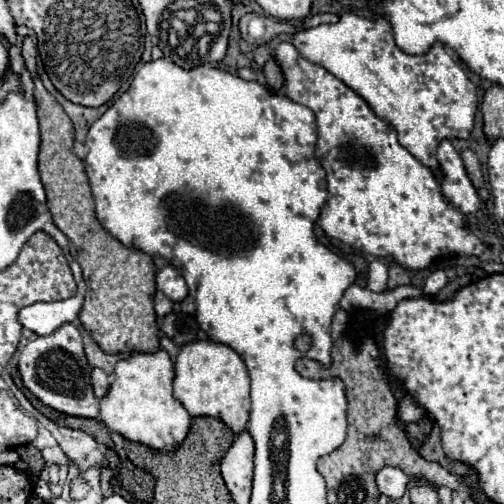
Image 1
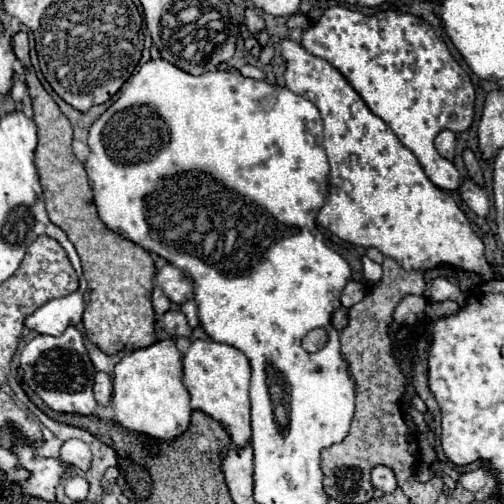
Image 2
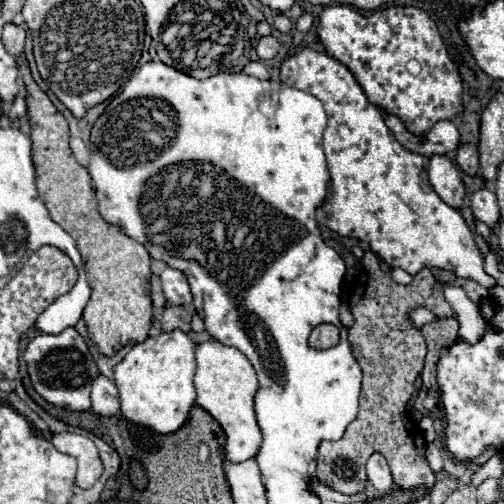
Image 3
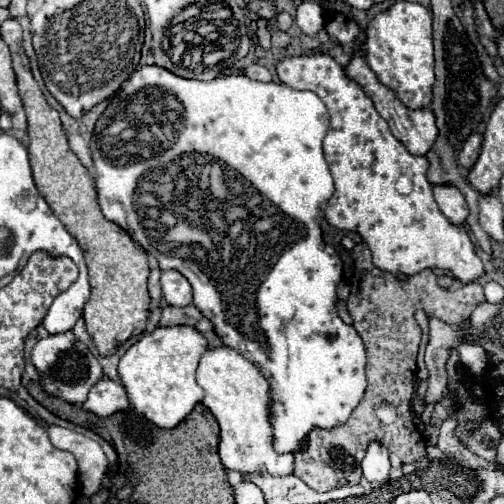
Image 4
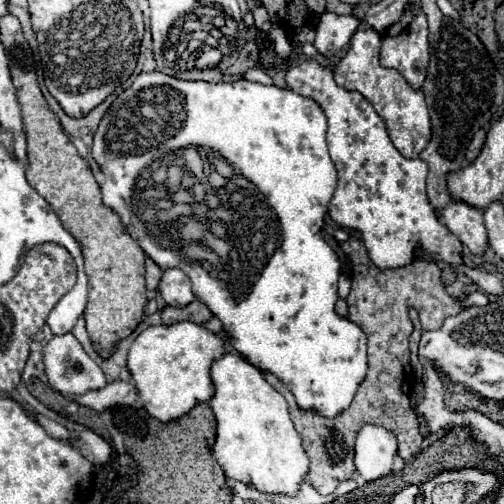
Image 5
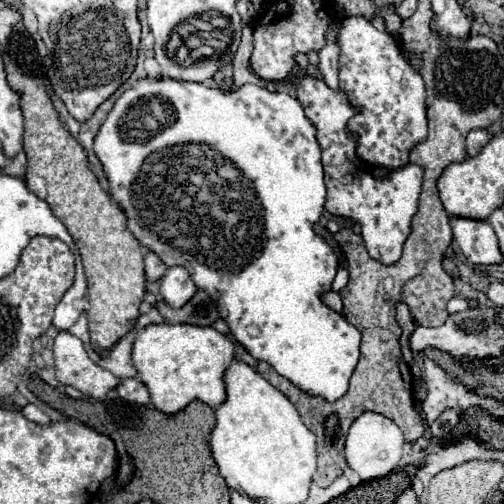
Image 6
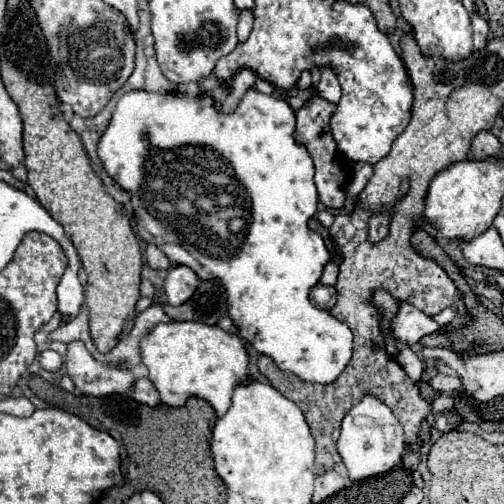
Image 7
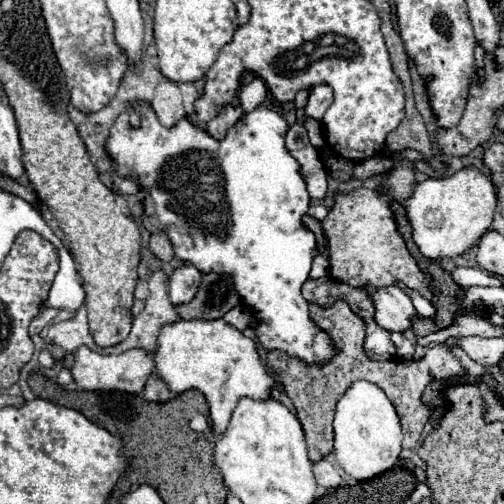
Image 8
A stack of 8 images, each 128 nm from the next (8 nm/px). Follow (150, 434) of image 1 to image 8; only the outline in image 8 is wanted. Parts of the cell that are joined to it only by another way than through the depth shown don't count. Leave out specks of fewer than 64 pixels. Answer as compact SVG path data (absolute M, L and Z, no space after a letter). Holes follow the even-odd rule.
M178 320L172 324L162 326L158 334L158 344L154 350L154 374L168 384L168 390L178 396L186 390L200 390L208 404L210 404L210 418L212 426L218 428L218 434L224 432L228 426L228 420L232 416L232 410L236 408L236 402L244 396L248 398L268 398L270 396L270 386L272 386L272 376L262 364L258 352L256 352L256 342L252 338L246 338L240 330L232 328L224 320Z

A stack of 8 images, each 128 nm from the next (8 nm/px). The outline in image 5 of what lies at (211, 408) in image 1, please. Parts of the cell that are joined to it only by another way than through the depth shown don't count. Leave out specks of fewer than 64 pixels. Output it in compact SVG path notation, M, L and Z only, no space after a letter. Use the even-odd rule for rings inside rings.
M230 352L212 362L210 378L216 390L208 404L218 422L214 456L226 476L262 492L296 494L310 462L290 420L286 398L266 382L256 366Z

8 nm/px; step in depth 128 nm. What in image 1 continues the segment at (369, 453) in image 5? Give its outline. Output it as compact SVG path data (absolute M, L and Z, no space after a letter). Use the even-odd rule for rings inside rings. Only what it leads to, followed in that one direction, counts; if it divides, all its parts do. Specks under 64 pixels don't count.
M382 468L378 474L376 474L376 484L378 484L378 490L392 498L392 500L400 500L404 496L404 492L408 490L408 476L398 470L398 468Z

